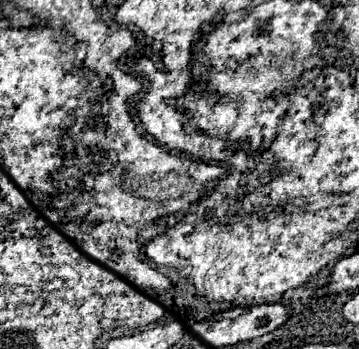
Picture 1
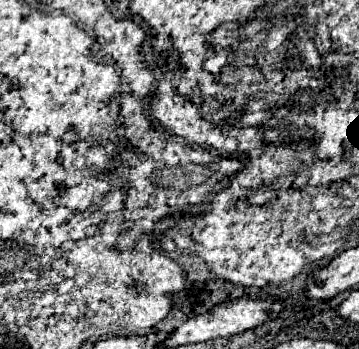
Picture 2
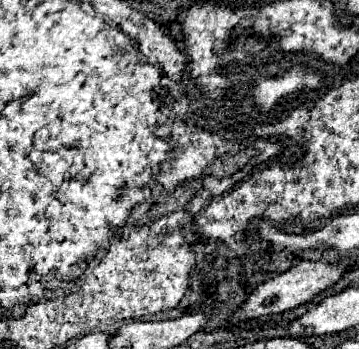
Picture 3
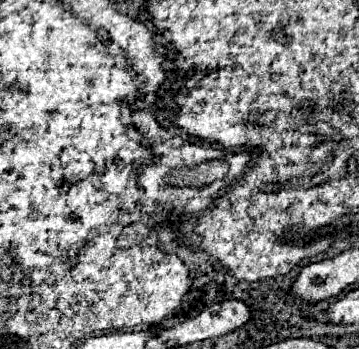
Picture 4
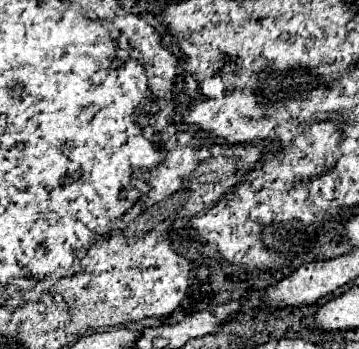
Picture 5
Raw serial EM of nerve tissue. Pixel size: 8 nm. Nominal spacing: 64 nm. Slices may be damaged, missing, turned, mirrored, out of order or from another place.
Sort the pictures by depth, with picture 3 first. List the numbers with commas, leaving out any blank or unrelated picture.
3, 5, 4, 2, 1

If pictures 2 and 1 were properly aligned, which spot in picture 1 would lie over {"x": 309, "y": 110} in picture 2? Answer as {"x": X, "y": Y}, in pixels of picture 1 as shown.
{"x": 305, "y": 115}

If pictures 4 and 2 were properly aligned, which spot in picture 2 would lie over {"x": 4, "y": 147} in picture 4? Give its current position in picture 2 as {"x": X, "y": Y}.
{"x": 4, "y": 147}

